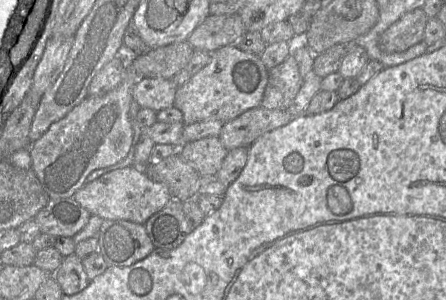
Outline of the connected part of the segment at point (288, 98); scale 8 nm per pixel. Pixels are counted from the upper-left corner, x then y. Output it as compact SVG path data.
M289 55L282 63L269 70L260 106L266 109L287 110L299 92L302 82L298 64L293 55Z

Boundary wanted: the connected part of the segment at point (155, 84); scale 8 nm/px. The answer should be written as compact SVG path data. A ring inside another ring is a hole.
M139 77L132 89L132 100L140 108L158 112L174 106L177 87L171 79Z

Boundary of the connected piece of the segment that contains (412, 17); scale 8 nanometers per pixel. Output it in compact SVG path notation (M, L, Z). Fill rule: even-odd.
M422 8L403 14L379 39L379 47L387 53L399 53L423 41L428 16Z

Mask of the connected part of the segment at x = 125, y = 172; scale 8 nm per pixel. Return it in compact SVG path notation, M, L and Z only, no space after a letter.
M128 166L112 170L86 183L73 198L91 215L104 220L127 220L145 224L153 214L173 200L173 195L167 186L149 178L144 169Z

